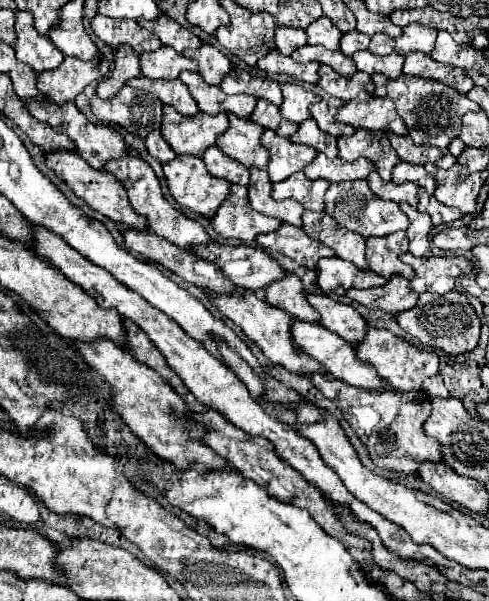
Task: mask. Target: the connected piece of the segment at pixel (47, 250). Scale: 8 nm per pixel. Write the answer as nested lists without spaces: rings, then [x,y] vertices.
[[[36,229],[36,231],[38,231],[38,233],[36,233],[36,249],[34,249],[34,253],[40,255],[40,257],[44,257],[44,259],[48,259],[48,261],[50,261],[56,269],[60,269],[72,283],[80,285],[90,297],[96,297],[96,301],[98,301],[104,309],[116,309],[118,313],[122,313],[124,319],[130,319],[130,321],[136,323],[142,331],[146,331],[146,335],[150,337],[150,341],[164,353],[168,365],[178,373],[178,377],[186,383],[186,387],[190,389],[190,393],[192,393],[200,403],[204,403],[204,405],[208,405],[208,407],[220,411],[232,425],[236,425],[236,427],[242,429],[244,433],[254,435],[254,437],[264,437],[264,439],[268,439],[268,441],[274,445],[276,455],[278,455],[280,459],[288,461],[288,465],[292,465],[308,483],[316,485],[316,487],[324,493],[324,497],[326,497],[328,501],[332,501],[334,505],[344,505],[344,507],[348,507],[350,513],[352,513],[358,521],[372,525],[372,527],[378,531],[378,535],[380,535],[382,543],[386,545],[386,549],[392,551],[392,553],[396,553],[400,559],[412,559],[412,561],[426,563],[426,565],[438,567],[438,569],[452,569],[452,567],[456,567],[454,561],[448,561],[442,553],[438,553],[436,549],[432,549],[432,545],[418,545],[418,543],[414,543],[414,541],[408,537],[408,533],[406,533],[400,525],[396,525],[396,523],[384,519],[380,513],[372,511],[368,505],[364,505],[362,501],[358,501],[358,499],[344,487],[344,483],[340,481],[340,477],[336,475],[336,471],[334,471],[332,467],[328,467],[328,465],[322,461],[322,457],[320,457],[316,445],[314,445],[310,439],[302,437],[302,435],[296,433],[290,425],[286,425],[286,423],[282,423],[282,421],[270,417],[264,409],[260,409],[260,405],[250,397],[246,385],[236,377],[236,373],[234,373],[232,369],[228,369],[226,365],[222,365],[220,361],[216,361],[216,357],[212,357],[198,341],[192,341],[192,337],[188,337],[188,335],[180,329],[180,325],[176,325],[170,317],[166,317],[162,311],[158,311],[158,309],[152,307],[148,301],[144,301],[138,293],[130,291],[130,289],[124,287],[122,283],[118,283],[108,271],[100,269],[98,265],[92,265],[88,259],[84,259],[80,253],[76,253],[70,245],[64,245],[64,241],[60,241],[60,237],[52,237],[52,233],[44,233],[44,229]]]

